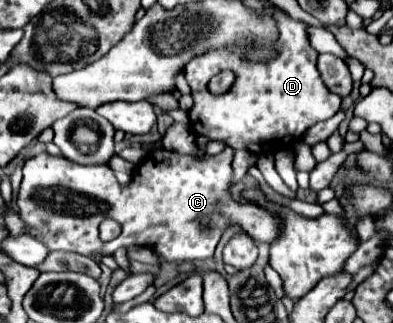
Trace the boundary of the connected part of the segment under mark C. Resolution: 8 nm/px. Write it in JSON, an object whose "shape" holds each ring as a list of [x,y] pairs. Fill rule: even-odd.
{"shape":[[[231,147],[223,149],[223,151],[221,151],[219,155],[215,155],[215,157],[205,155],[205,159],[193,159],[193,157],[189,157],[189,155],[179,155],[179,153],[175,153],[175,151],[155,149],[155,151],[151,151],[151,155],[142,161],[139,167],[135,169],[135,173],[133,173],[133,183],[127,185],[127,187],[121,187],[113,171],[107,165],[90,165],[90,167],[87,165],[77,165],[77,163],[71,163],[71,161],[67,161],[67,159],[53,157],[53,155],[49,155],[49,153],[41,153],[41,155],[29,159],[29,161],[25,161],[25,165],[23,165],[23,181],[21,181],[21,189],[19,189],[19,197],[17,197],[17,205],[19,205],[19,211],[21,211],[19,215],[21,215],[21,219],[27,223],[29,235],[41,239],[51,251],[55,251],[55,249],[75,251],[75,253],[79,253],[79,255],[89,255],[89,253],[93,253],[93,251],[105,251],[107,255],[113,255],[113,253],[115,253],[117,249],[121,249],[121,247],[139,245],[139,247],[149,247],[149,249],[153,249],[153,251],[161,257],[161,265],[163,265],[163,263],[181,263],[181,261],[197,261],[197,259],[209,259],[209,257],[213,257],[215,247],[217,247],[217,243],[219,243],[223,231],[227,231],[227,229],[233,227],[233,225],[241,227],[247,235],[251,235],[251,237],[253,237],[255,241],[259,241],[259,243],[273,243],[273,241],[279,237],[279,233],[281,233],[281,221],[279,221],[273,213],[269,213],[269,211],[265,211],[265,209],[261,209],[261,207],[243,205],[243,203],[237,203],[237,201],[231,197],[231,193],[229,193],[229,185],[231,185],[231,179],[233,179],[233,167],[231,167],[231,163],[233,163],[233,149],[231,149]],[[107,217],[115,219],[115,221],[123,227],[123,233],[121,233],[115,241],[111,241],[111,243],[103,243],[103,241],[99,239],[99,225],[101,225],[101,221],[107,219]]]}

